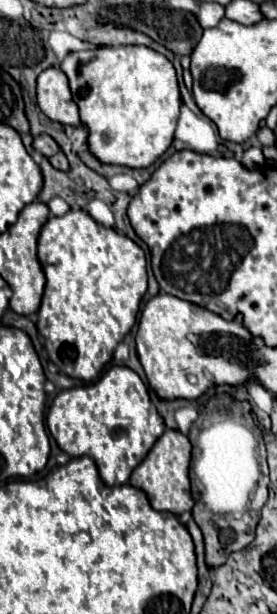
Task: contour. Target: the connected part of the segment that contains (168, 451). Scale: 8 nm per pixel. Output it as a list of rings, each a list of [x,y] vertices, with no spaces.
[[[166,430],[148,456],[142,460],[142,464],[132,472],[130,484],[136,488],[142,488],[152,504],[154,510],[160,512],[172,512],[180,516],[186,510],[192,510],[194,500],[190,494],[190,478],[188,478],[188,466],[190,466],[190,450],[192,444],[188,436],[184,436],[180,430]]]

